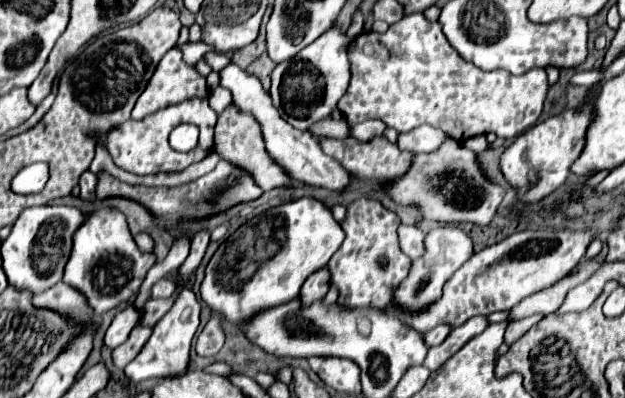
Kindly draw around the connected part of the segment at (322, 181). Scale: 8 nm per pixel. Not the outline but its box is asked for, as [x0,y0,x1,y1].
[220,63,352,191]

